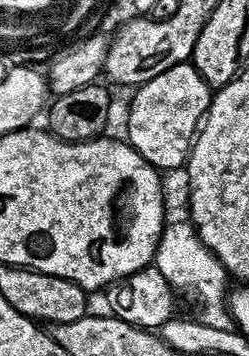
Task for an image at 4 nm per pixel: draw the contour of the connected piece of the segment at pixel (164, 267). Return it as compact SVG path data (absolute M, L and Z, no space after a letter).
M187 220L169 222L163 228L153 264L162 273L164 279L179 294L186 293L196 297L198 313L196 319L202 324L220 330L233 330L233 319L228 304L228 272L222 262L200 241L198 231Z

